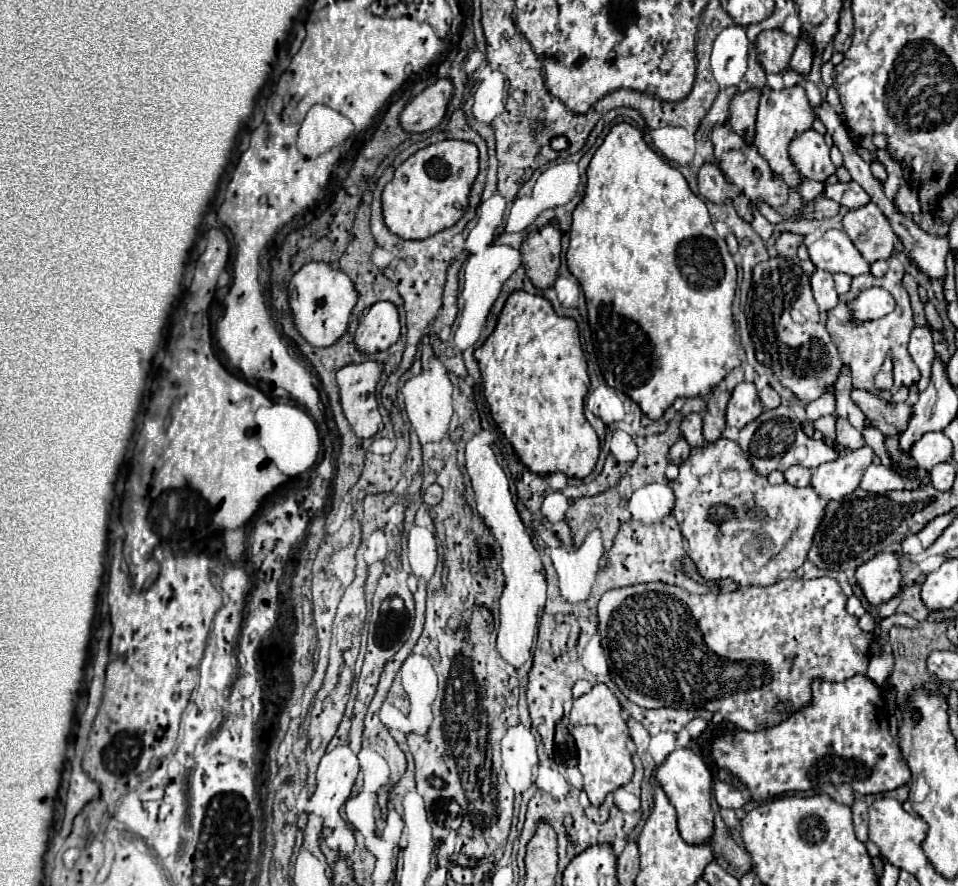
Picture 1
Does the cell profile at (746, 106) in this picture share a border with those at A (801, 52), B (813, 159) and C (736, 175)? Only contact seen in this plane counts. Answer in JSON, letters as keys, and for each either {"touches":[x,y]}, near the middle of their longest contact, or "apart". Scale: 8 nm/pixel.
{"A":"apart","B":"apart","C":{"touches":[739,134]}}

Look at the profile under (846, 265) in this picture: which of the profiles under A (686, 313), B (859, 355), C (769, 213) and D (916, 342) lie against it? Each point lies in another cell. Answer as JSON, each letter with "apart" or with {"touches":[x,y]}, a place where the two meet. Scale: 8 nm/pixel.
{"A":"apart","B":{"touches":[861,274]},"C":"apart","D":"apart"}

